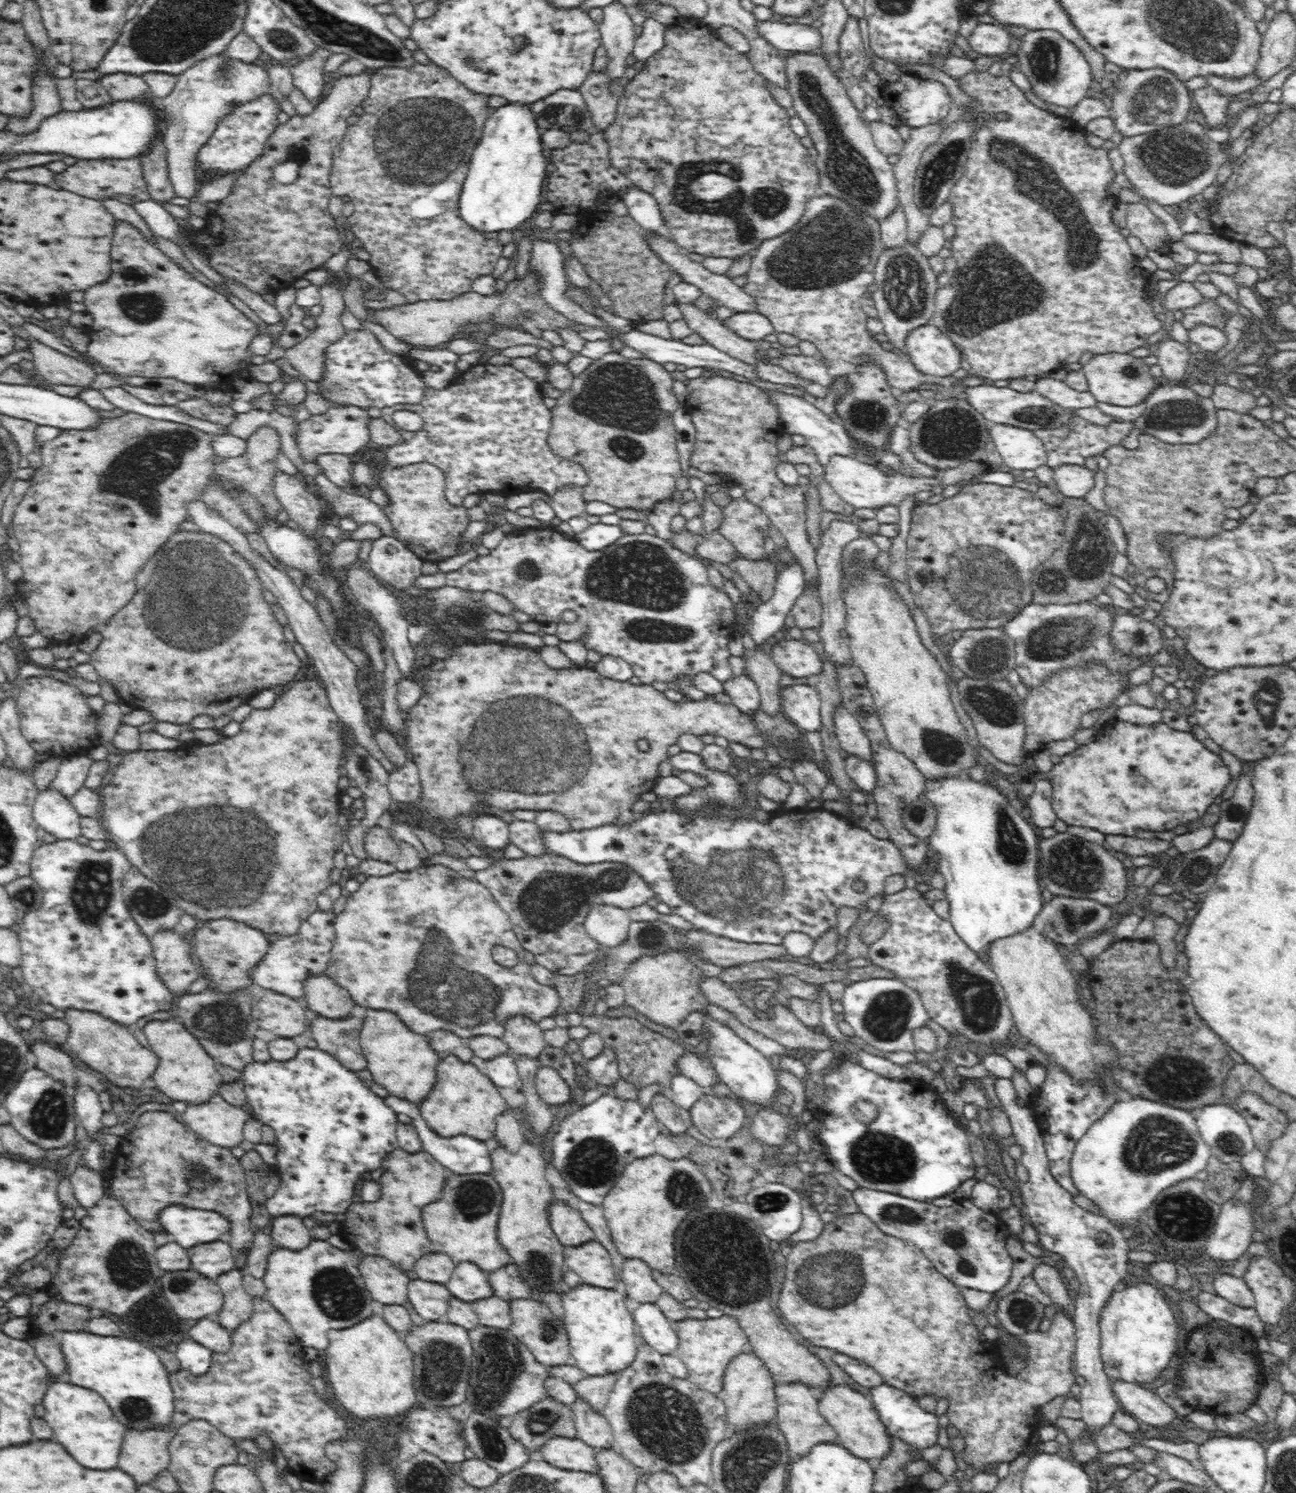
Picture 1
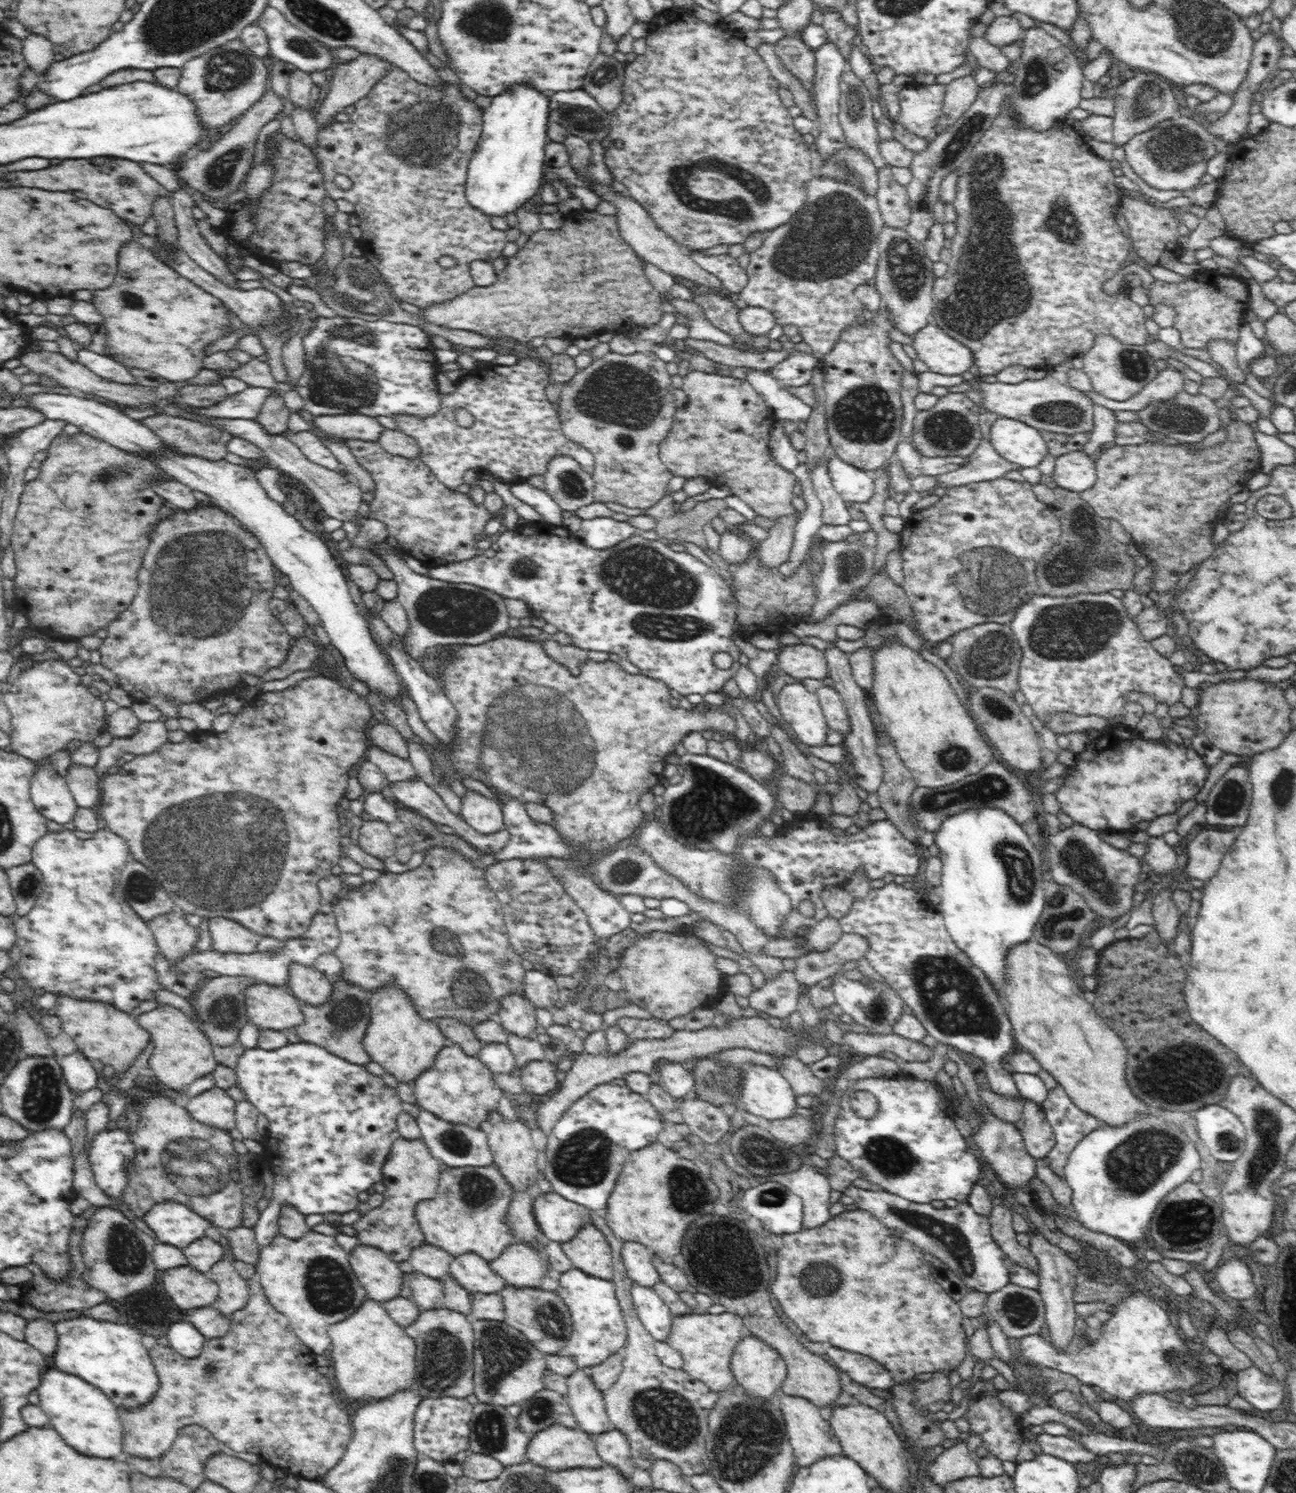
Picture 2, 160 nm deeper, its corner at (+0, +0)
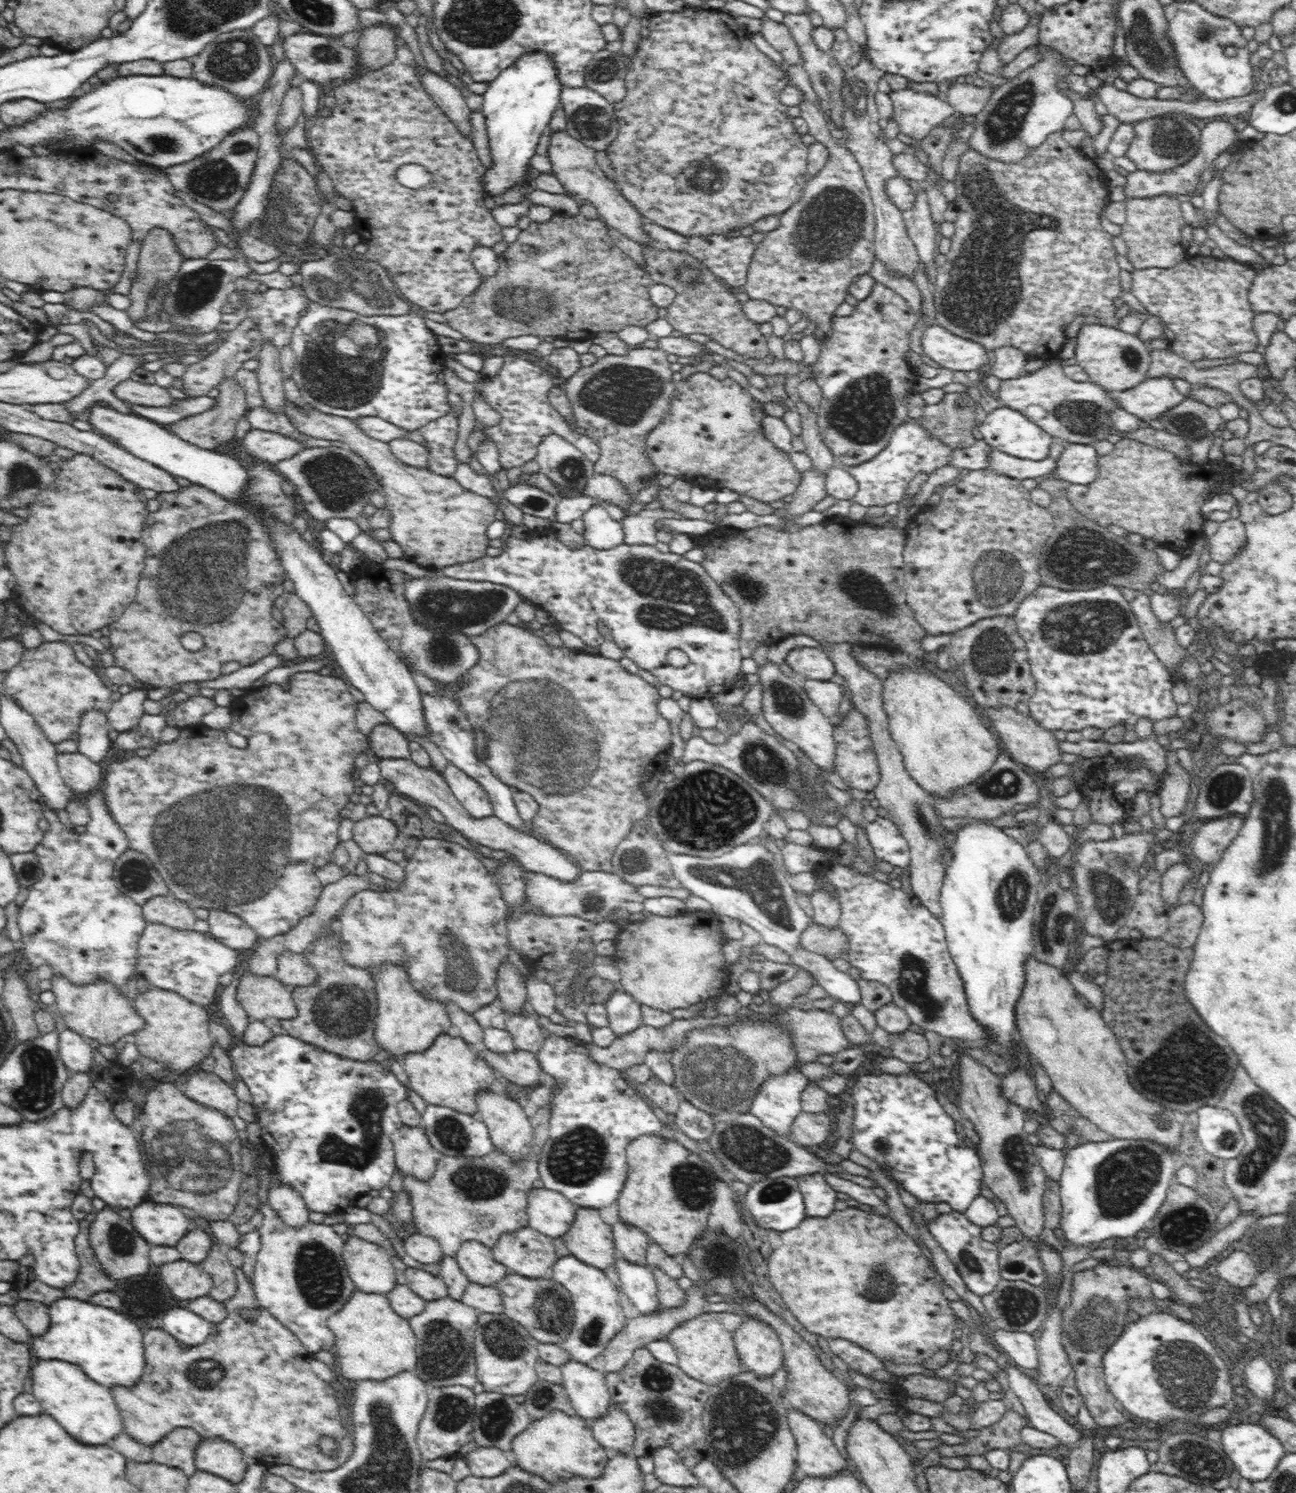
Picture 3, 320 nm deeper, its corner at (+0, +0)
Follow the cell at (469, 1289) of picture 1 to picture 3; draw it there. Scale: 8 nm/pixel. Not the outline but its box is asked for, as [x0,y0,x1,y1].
[456,1241,508,1287]

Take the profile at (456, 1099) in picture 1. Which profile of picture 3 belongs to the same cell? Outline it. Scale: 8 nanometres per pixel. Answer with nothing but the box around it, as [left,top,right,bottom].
[403,1034,497,1116]

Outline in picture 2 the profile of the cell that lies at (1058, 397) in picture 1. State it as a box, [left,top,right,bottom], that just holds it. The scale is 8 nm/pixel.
[1086,367,1186,411]

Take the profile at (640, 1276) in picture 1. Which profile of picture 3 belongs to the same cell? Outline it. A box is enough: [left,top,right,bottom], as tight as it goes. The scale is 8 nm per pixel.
[612,1222,652,1266]

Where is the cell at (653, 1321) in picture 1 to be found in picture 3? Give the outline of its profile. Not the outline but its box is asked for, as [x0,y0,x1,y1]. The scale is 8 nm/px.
[614,1258,662,1315]

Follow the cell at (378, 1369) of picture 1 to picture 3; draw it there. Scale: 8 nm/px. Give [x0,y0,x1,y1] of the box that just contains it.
[327,1290,417,1382]

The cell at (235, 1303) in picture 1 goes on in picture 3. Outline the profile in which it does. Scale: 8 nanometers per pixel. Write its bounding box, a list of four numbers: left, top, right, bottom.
[201,1244,237,1303]

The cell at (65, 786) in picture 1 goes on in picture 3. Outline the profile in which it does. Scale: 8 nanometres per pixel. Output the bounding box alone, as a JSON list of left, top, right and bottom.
[78,709,113,763]

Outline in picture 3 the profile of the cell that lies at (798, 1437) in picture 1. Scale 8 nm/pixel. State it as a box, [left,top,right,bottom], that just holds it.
[787,1406,847,1476]

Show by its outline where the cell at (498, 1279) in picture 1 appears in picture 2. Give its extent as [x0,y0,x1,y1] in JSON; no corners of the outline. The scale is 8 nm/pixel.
[490,1241,551,1287]

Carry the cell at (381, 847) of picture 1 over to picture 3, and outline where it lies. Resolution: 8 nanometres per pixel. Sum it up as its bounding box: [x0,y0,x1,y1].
[353,815,396,855]

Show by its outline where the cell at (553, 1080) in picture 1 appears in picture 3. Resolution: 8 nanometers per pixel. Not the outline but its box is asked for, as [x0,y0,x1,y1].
[476,1047,542,1087]

